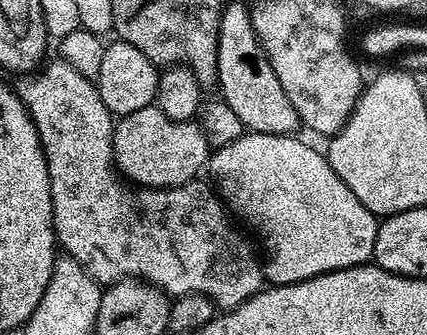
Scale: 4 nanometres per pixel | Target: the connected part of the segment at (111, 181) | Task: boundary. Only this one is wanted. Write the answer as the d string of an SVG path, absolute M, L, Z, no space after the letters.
M49 62L33 76L19 77L22 79L16 82L16 89L42 141L50 177L57 245L61 249L63 246L66 249L63 251L78 261L99 284L117 282L119 278L140 278L170 296L204 294L218 308L236 307L263 289L263 263L252 242L250 247L249 240L230 223L231 215L221 197L202 180L164 190L127 185L117 169L112 168L115 119L104 100L100 100L97 85L67 62Z

